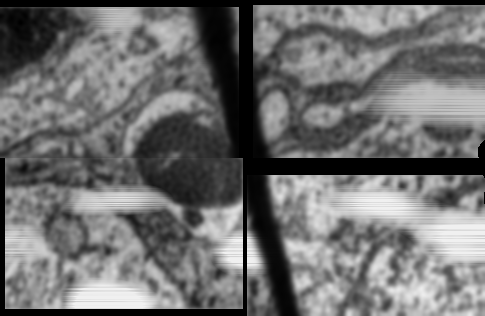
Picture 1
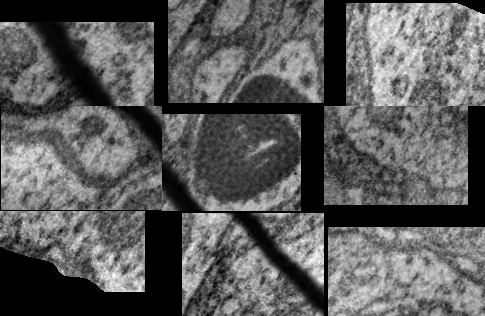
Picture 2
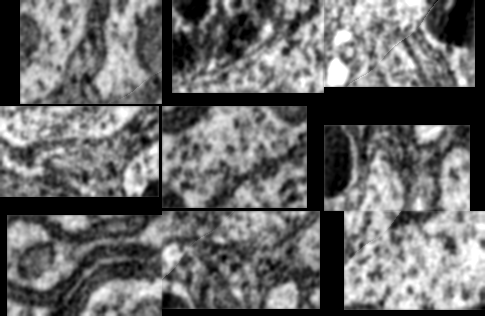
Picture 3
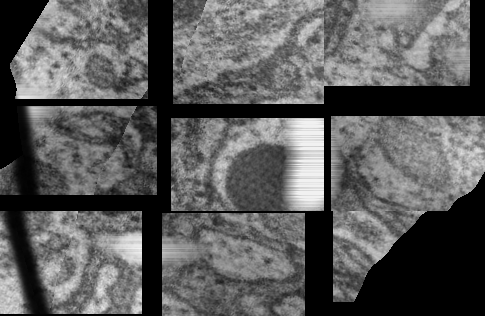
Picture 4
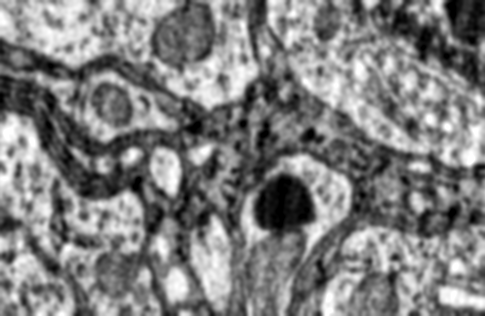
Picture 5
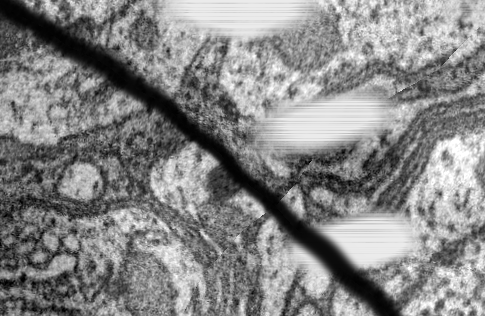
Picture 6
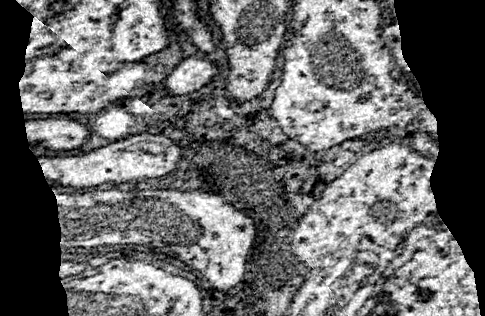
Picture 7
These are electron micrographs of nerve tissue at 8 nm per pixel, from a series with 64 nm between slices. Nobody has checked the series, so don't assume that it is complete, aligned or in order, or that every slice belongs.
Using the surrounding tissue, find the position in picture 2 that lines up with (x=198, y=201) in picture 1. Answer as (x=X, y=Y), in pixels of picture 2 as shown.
(x=291, y=94)

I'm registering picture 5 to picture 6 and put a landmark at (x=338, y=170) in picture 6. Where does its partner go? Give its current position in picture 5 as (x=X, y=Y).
(x=116, y=138)

